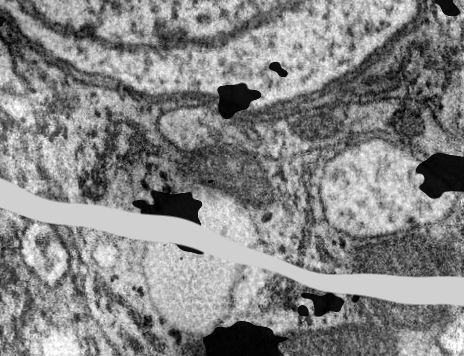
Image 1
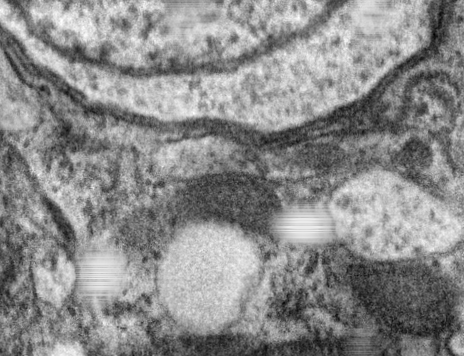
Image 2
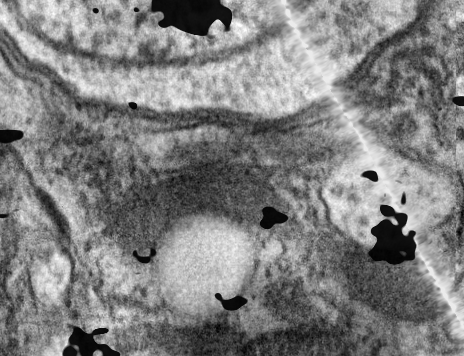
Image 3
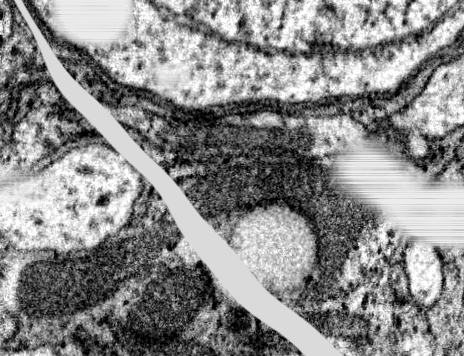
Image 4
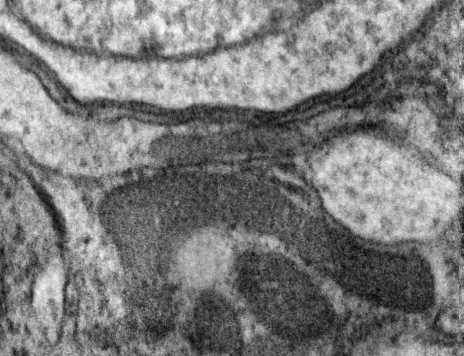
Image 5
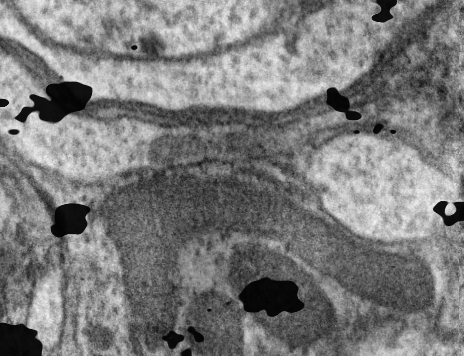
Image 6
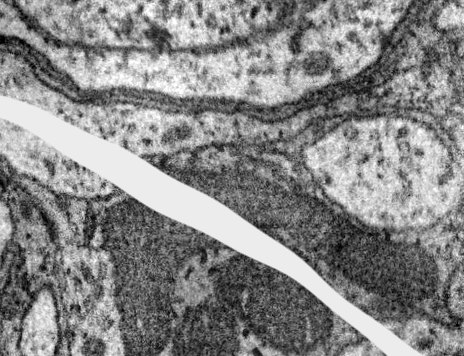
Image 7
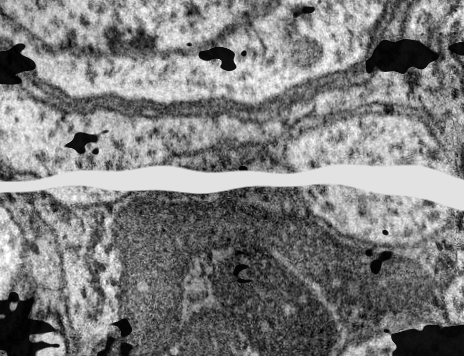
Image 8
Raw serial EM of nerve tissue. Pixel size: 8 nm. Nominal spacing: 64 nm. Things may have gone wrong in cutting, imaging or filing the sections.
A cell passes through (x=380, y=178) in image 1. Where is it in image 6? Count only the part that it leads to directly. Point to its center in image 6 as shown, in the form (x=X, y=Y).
(x=382, y=190)

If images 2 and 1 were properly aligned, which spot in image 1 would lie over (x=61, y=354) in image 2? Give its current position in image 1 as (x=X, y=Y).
(x=55, y=341)

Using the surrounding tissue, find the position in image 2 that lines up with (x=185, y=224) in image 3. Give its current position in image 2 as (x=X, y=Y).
(x=190, y=235)

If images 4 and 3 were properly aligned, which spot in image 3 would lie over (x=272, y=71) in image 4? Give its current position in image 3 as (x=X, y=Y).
(x=199, y=81)

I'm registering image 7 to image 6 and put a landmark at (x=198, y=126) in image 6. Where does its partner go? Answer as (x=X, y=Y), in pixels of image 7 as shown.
(x=205, y=112)

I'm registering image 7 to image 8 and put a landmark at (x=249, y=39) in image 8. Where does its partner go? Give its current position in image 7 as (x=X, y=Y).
(x=262, y=52)

